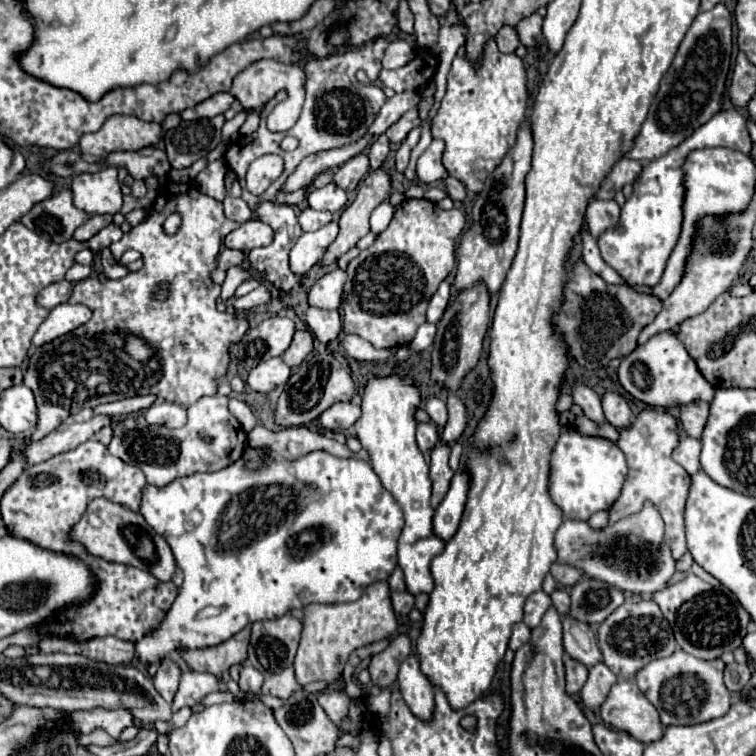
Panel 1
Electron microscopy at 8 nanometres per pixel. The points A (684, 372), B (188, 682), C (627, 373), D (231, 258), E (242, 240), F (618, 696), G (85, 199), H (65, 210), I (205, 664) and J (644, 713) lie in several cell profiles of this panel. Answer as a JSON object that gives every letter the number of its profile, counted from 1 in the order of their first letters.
{"A":1,"B":2,"C":1,"D":3,"E":4,"F":5,"G":6,"H":7,"I":8,"J":5}

